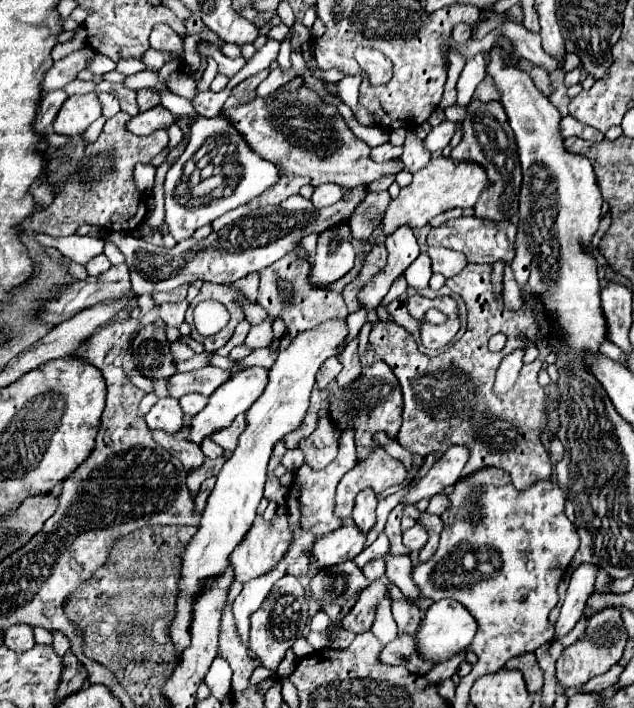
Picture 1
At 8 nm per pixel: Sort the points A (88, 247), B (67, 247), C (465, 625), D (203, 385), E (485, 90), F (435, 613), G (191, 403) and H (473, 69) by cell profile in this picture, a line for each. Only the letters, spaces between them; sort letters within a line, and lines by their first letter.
A B
C F
D
E
G
H

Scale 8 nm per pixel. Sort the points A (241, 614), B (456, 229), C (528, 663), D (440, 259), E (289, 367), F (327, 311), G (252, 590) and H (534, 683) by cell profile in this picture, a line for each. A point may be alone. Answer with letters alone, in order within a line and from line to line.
A G
B
C H
D
E
F

